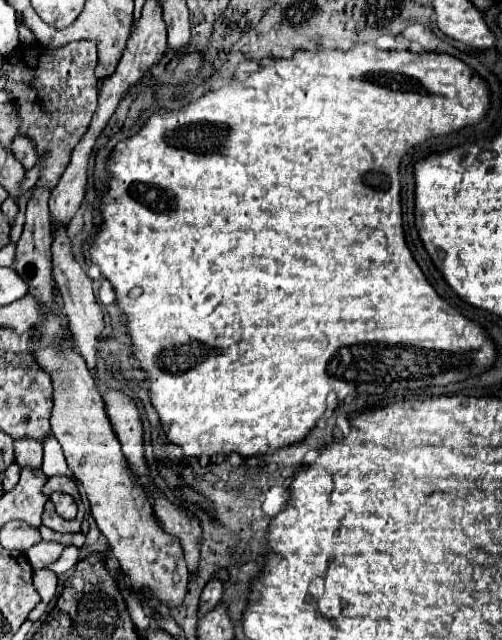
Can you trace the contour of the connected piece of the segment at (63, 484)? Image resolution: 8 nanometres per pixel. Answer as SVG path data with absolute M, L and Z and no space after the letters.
M51 477L51 479L47 479L47 483L43 485L43 491L45 491L45 493L53 493L53 491L77 493L77 499L79 499L79 491L77 491L75 481L67 479L67 477Z

